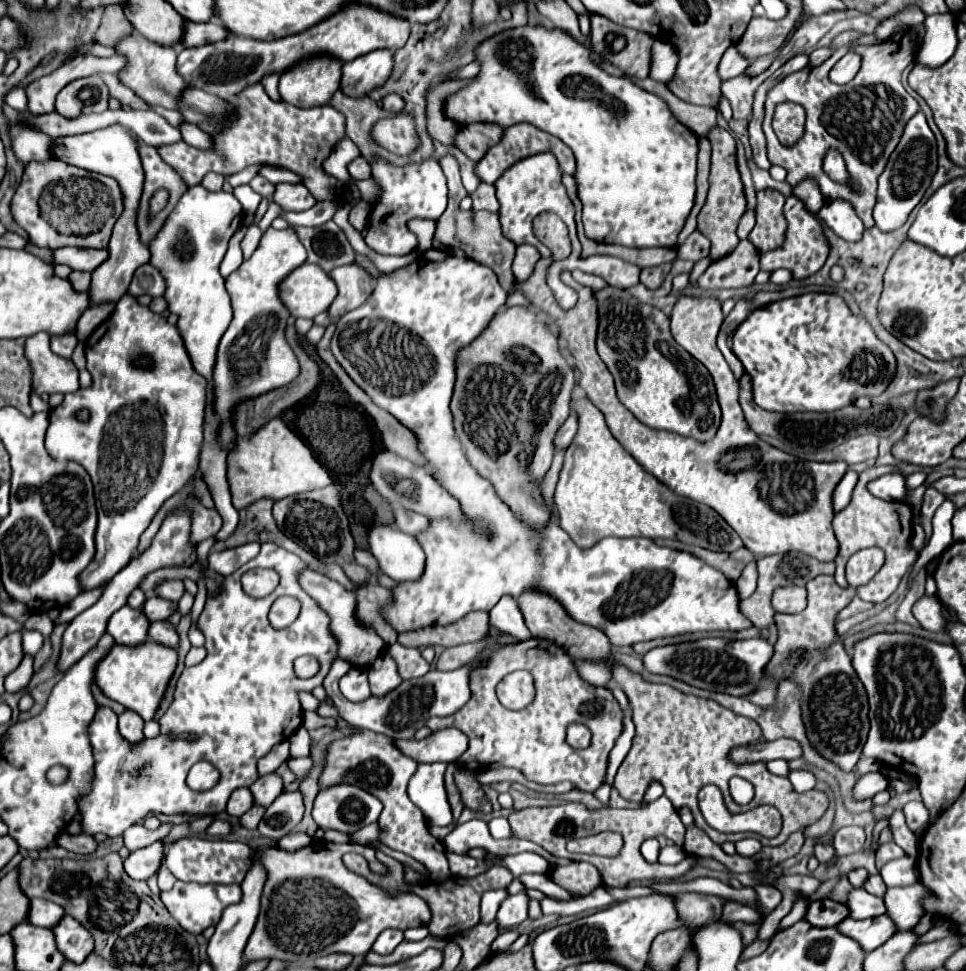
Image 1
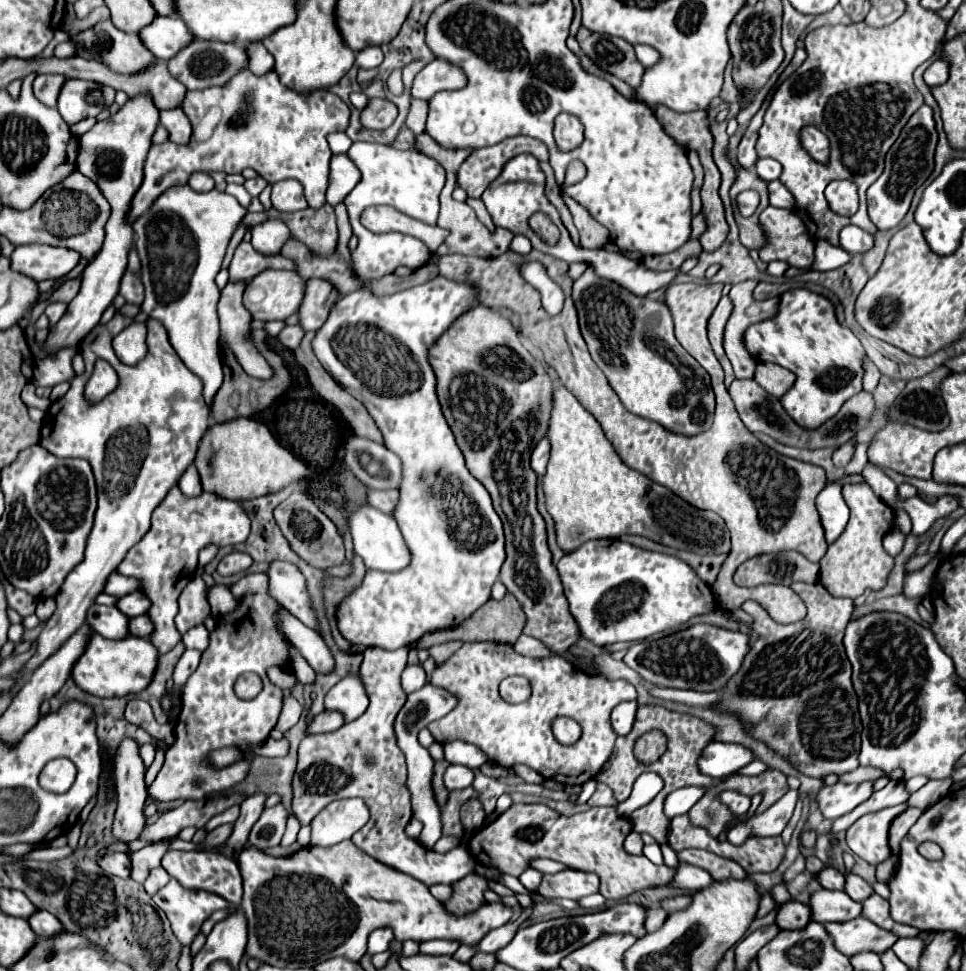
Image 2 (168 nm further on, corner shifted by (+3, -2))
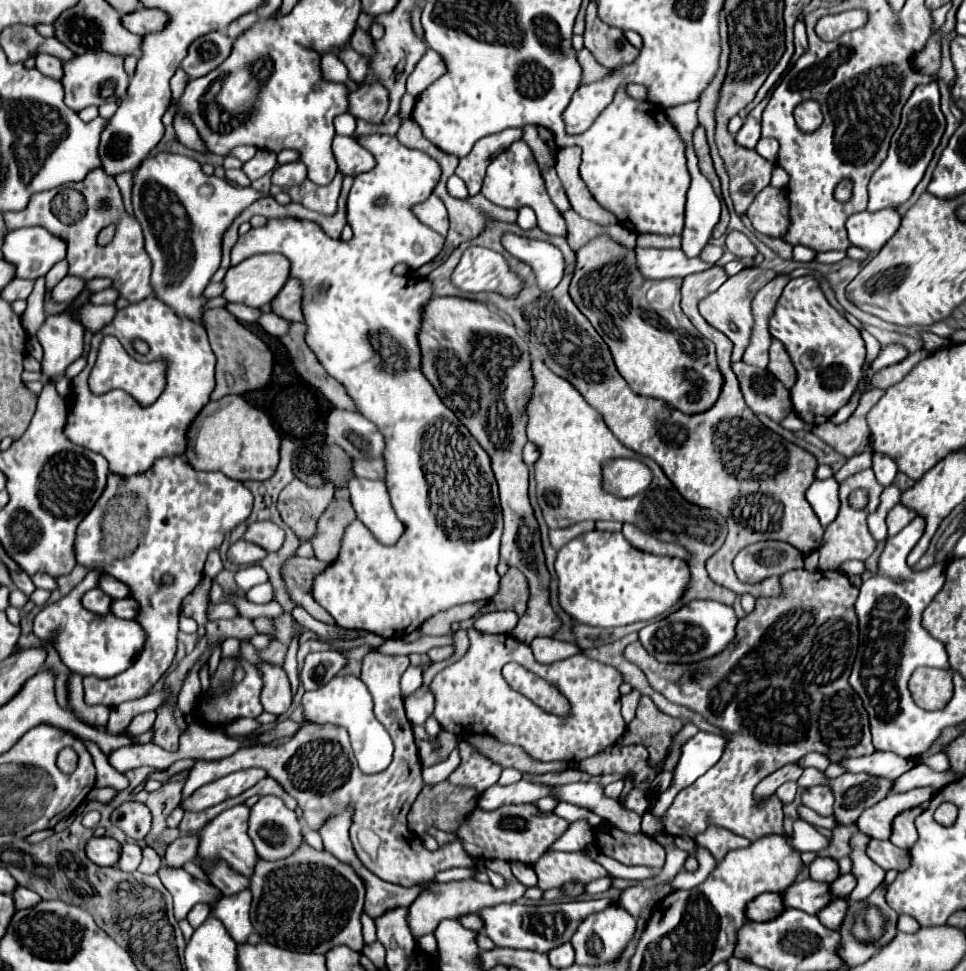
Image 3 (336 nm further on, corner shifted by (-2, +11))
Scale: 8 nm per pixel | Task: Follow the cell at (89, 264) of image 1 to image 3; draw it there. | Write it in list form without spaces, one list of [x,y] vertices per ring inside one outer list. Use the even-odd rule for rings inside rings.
[[[18,228],[6,234],[2,244],[4,260],[16,268],[18,278],[36,280],[66,258],[66,242],[46,228]]]

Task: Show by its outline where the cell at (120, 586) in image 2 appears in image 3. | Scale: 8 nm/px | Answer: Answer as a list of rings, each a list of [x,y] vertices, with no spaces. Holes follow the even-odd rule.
[[[88,572],[84,582],[78,584],[68,596],[64,596],[54,604],[44,606],[34,618],[34,634],[42,642],[50,642],[60,654],[62,662],[72,672],[78,672],[82,676],[110,678],[120,674],[134,662],[144,642],[144,630],[140,630],[140,626],[136,626],[134,620],[92,614],[86,612],[84,606],[80,606],[80,594],[84,594],[90,586],[94,586],[98,576],[100,572]]]

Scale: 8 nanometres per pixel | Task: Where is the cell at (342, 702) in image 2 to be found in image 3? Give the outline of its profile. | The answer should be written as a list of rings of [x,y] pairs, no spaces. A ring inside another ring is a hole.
[[[336,676],[332,678],[326,686],[314,690],[314,692],[304,692],[302,696],[302,714],[304,720],[310,724],[334,724],[342,726],[350,734],[350,742],[356,754],[356,760],[360,764],[360,770],[366,774],[376,774],[388,768],[392,762],[392,740],[386,728],[376,720],[372,712],[372,696],[366,688],[366,684],[356,678],[356,676]]]

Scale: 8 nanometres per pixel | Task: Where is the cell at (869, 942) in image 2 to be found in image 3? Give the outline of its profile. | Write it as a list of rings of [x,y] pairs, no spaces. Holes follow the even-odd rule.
[[[840,898],[840,900],[834,900],[834,902],[830,902],[828,906],[824,906],[816,916],[818,916],[818,920],[820,920],[826,928],[838,930],[838,928],[840,928],[840,922],[844,920],[846,910],[848,910],[848,902],[846,902],[844,898]]]

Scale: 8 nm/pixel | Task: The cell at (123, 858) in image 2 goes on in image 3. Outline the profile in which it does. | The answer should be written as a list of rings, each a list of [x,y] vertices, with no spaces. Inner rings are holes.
[[[90,838],[86,842],[86,856],[98,866],[114,866],[120,858],[120,844],[114,838]]]

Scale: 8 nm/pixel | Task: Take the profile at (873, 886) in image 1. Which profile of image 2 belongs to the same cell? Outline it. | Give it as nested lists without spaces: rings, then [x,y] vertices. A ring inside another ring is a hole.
[[[849,873],[849,875],[847,875],[845,891],[847,891],[847,895],[849,895],[851,899],[855,899],[855,901],[863,901],[863,899],[867,899],[867,895],[875,893],[873,887],[871,887],[863,877],[859,877],[859,875],[855,875],[855,873]]]

